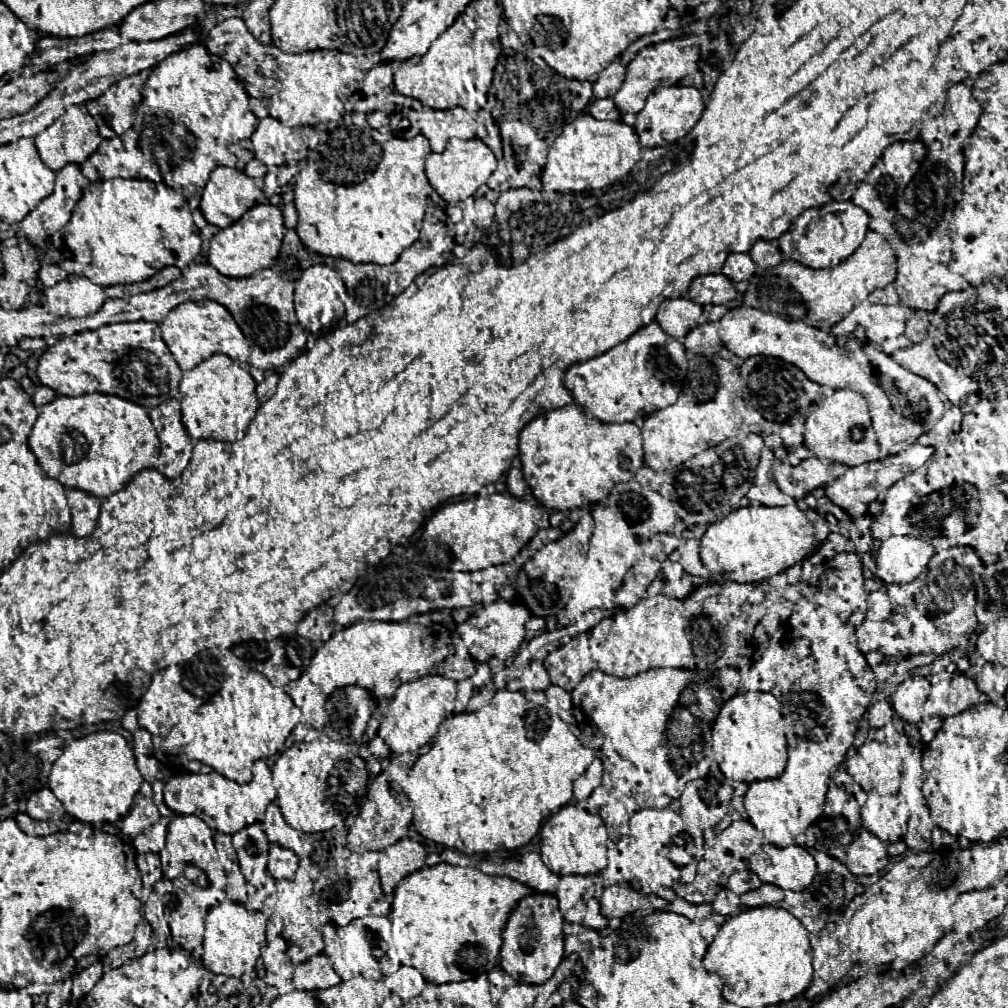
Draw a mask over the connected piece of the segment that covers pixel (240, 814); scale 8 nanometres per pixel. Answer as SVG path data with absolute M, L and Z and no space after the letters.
M263 761L255 763L255 771L249 783L235 783L223 775L211 773L183 773L165 781L165 805L175 815L197 815L207 823L211 831L233 835L251 823L261 821L263 811L269 801L275 799L275 787L271 781L271 771Z

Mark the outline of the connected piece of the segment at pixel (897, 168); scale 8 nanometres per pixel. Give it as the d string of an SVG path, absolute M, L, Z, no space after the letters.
M899 141L883 153L879 163L885 175L895 181L905 181L913 177L921 159L925 159L925 147L921 141Z

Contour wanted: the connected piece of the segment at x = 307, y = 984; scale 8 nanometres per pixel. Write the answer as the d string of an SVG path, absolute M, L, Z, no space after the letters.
M325 953L315 955L313 959L307 959L305 963L299 963L293 973L293 985L299 991L325 989L325 987L337 985L339 981L341 981L341 977L335 973L335 969Z

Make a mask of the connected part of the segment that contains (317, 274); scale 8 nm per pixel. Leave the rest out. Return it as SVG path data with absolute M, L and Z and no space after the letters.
M315 263L309 269L305 269L301 273L301 277L295 281L295 297L293 297L293 307L295 307L295 315L299 325L305 331L317 331L325 325L329 325L333 319L339 319L345 315L345 285L339 279L339 275L329 269L323 263Z

